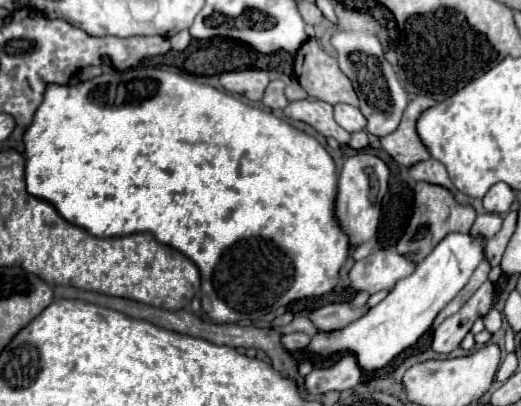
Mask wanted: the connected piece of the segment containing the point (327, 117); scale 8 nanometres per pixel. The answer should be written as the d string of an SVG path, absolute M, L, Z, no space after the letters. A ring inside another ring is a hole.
M302 99L302 101L288 103L288 107L284 109L284 115L288 119L312 125L318 133L322 133L324 137L334 137L340 145L348 143L348 139L350 139L350 133L342 131L342 127L338 127L338 123L334 123L332 105L328 105L324 101Z

